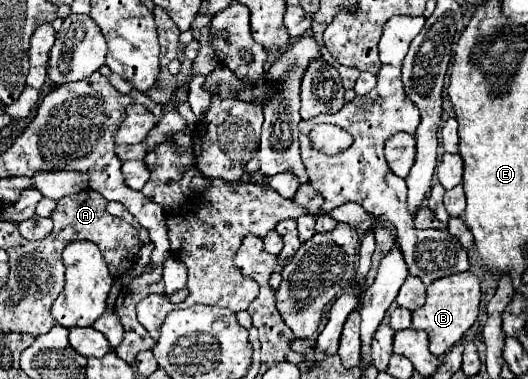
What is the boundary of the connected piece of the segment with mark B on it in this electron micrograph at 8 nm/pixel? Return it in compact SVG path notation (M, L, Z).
M472 271L456 273L450 277L444 277L440 281L434 281L428 287L426 303L422 309L416 309L412 313L412 327L424 329L430 335L430 353L436 357L444 355L452 345L456 345L462 335L472 327L472 323L478 317L480 307L480 281Z

